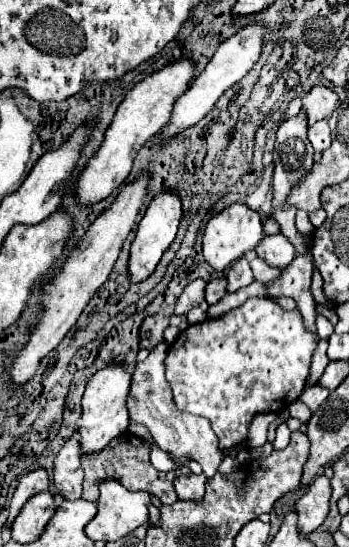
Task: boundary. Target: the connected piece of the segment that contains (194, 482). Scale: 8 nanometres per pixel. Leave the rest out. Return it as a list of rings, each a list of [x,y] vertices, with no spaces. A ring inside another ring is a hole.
[[[194,473],[192,475],[182,475],[174,481],[174,489],[176,489],[180,501],[202,501],[204,487],[206,487],[204,473],[200,473],[200,475],[194,475]]]

